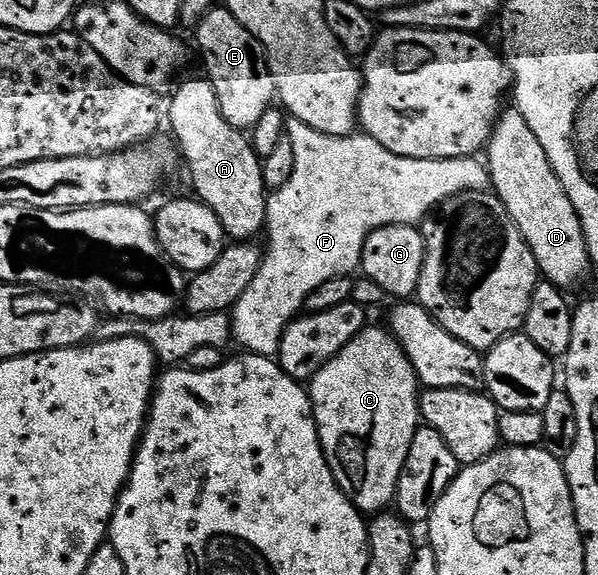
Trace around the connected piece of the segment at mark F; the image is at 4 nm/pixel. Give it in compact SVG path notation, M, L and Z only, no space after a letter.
M295 117L287 120L285 136L292 143L292 151L296 151L296 171L292 171L292 179L288 179L284 187L273 190L266 198L264 237L270 240L270 246L265 246L262 266L256 279L252 279L252 287L240 295L230 313L233 344L243 345L246 353L261 357L277 354L283 331L303 312L309 293L322 283L328 283L328 279L351 276L353 269L361 266L364 243L372 231L389 225L417 226L450 197L476 193L480 189L478 169L464 157L443 161L408 159L392 155L388 147L367 137L365 132L333 137L308 127L308 123L300 123Z

